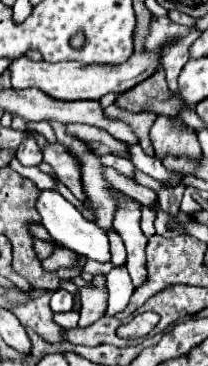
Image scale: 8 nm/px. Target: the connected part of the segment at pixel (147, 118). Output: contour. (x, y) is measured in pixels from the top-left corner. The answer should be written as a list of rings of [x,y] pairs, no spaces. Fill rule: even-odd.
[[[113,104],[113,106],[105,108],[105,116],[107,116],[109,120],[121,120],[121,122],[125,122],[125,124],[133,130],[133,134],[137,136],[139,146],[145,150],[145,154],[147,154],[147,156],[153,156],[153,154],[155,154],[155,152],[153,152],[151,138],[149,138],[149,130],[151,130],[151,126],[155,124],[157,114],[153,114],[153,112],[131,114],[131,112],[127,112],[127,110],[115,108],[115,104]]]

